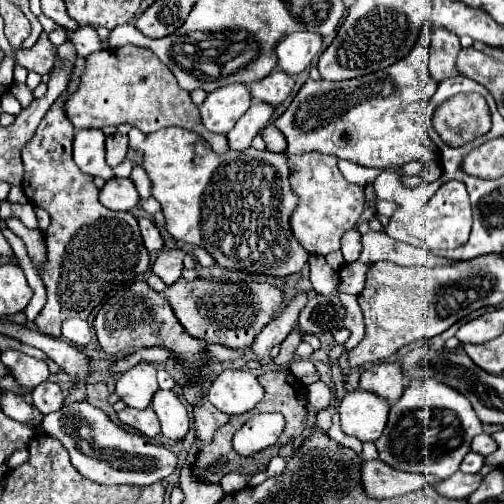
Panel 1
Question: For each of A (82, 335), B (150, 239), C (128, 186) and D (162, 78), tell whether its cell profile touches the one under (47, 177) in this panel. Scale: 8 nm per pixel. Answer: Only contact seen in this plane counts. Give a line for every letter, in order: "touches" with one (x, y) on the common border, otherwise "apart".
A: touches (69, 319)
B: touches (141, 236)
C: touches (107, 207)
D: touches (72, 94)

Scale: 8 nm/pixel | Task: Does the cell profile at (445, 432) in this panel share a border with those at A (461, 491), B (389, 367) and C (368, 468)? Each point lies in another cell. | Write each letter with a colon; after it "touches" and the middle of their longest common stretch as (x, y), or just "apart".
A: touches (449, 476)
B: touches (402, 394)
C: touches (408, 471)

